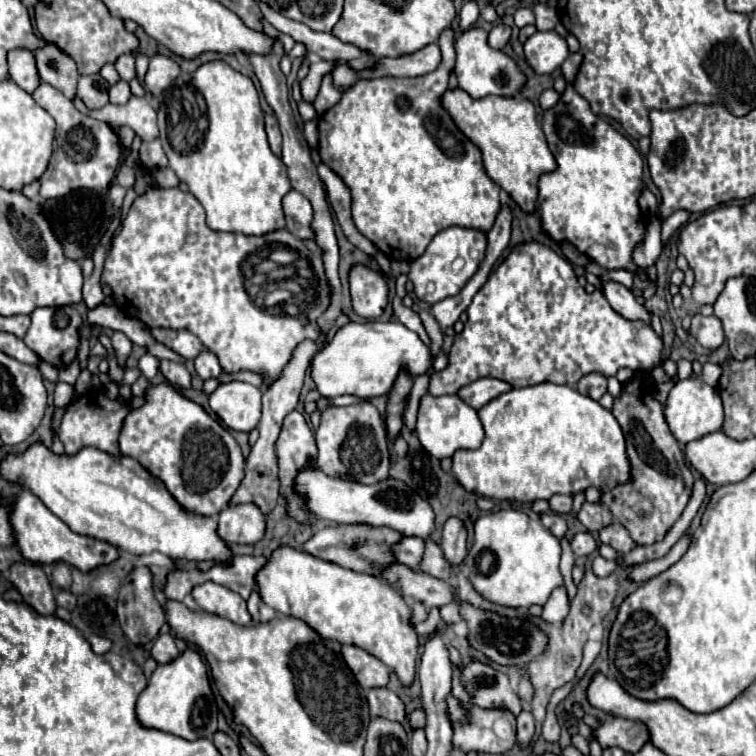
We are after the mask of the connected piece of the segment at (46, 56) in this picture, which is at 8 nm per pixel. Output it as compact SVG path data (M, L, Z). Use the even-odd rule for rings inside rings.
M45 44L45 46L37 48L33 54L35 54L35 62L37 62L41 80L55 86L69 100L73 100L75 90L77 90L79 72L77 72L77 66L71 60L71 56L65 54L55 44Z

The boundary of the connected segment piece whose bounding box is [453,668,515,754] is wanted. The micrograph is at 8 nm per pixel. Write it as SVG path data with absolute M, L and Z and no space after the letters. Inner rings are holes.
M459 670L453 672L453 694L461 700L461 704L469 710L469 722L467 724L453 724L453 744L459 746L465 752L489 752L489 754L503 754L515 744L515 716L507 710L479 710L477 706L469 704L469 696L463 690L459 682Z

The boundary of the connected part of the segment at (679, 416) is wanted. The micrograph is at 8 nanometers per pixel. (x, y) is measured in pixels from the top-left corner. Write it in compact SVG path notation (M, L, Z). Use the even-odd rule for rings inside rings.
M695 376L687 378L687 380L679 380L673 386L673 390L669 392L669 398L663 406L663 412L665 412L665 420L669 424L669 430L679 440L679 444L689 444L715 430L721 430L723 420L725 420L723 400L721 400L717 388L705 384L701 378L695 378Z

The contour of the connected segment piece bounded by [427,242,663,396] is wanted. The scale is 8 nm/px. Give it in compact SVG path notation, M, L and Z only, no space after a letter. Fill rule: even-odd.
M521 244L517 246L511 256L497 268L495 274L489 276L489 280L485 282L485 286L473 296L473 302L469 304L467 308L467 314L469 314L469 320L465 322L465 328L461 334L455 336L455 342L453 342L453 348L449 352L449 366L443 370L443 372L433 372L429 376L429 394L431 396L443 396L443 394L457 394L463 386L479 380L479 378L485 378L485 376L491 376L491 378L499 378L499 380L505 380L509 382L513 388L523 388L523 386L535 386L535 384L543 384L543 382L553 382L553 384L567 384L567 386L575 386L579 382L581 376L589 374L589 372L601 372L605 376L615 376L621 368L633 368L633 370L649 370L653 368L659 360L661 360L661 350L663 350L663 342L661 338L655 334L655 330L651 326L643 326L643 322L627 322L623 316L615 314L615 310L611 310L609 302L605 300L605 296L595 290L593 294L587 294L579 282L577 282L577 276L571 268L571 264L559 256L557 252L553 252L551 248L543 246L543 244Z

